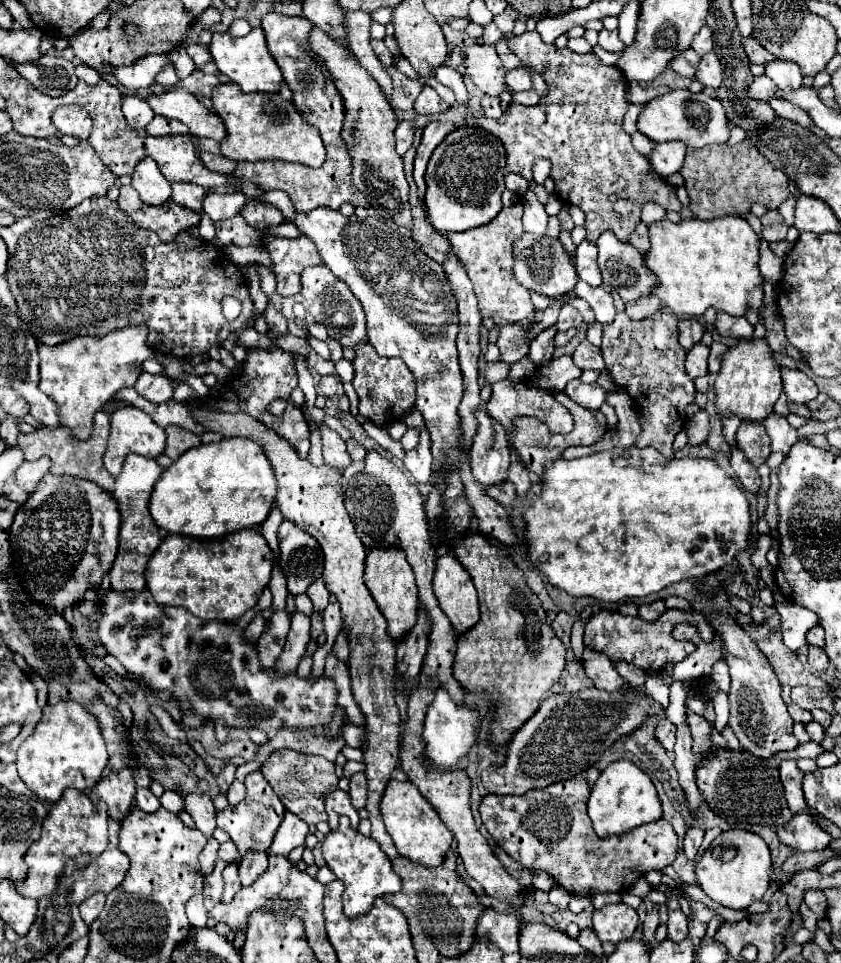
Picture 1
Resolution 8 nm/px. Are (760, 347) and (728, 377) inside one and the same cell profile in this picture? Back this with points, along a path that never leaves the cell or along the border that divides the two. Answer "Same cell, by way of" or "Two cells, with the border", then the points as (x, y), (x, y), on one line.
Same cell, by way of (727, 371)

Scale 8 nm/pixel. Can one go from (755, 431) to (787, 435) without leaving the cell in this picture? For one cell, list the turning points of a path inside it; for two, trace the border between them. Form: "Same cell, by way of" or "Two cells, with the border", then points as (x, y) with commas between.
Two cells, with the border (762, 421), (762, 423), (765, 425), (767, 434), (770, 438), (770, 447), (772, 452)

